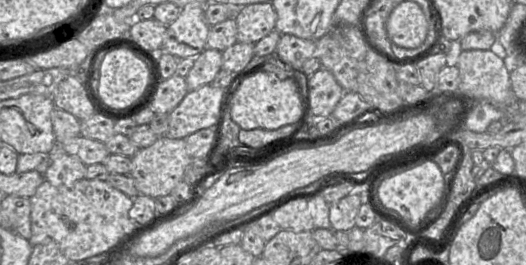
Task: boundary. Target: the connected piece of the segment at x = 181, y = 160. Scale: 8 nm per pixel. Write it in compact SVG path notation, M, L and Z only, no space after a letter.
M159 137L152 145L139 148L131 158L129 175L139 194L157 198L169 195L171 191L183 180L183 175L191 162L185 139Z

